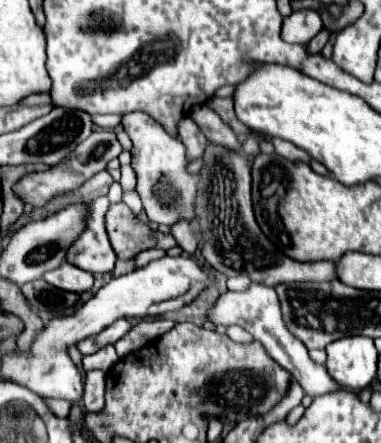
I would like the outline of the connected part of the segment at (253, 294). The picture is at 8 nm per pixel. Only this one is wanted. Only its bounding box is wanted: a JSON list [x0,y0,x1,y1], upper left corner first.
[207,284,341,398]

